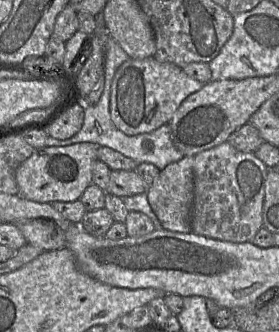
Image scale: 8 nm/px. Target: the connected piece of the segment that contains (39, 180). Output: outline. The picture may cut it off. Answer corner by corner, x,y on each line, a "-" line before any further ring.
84,142
35,149
16,169
19,195
39,203
73,202
80,199
85,189
93,183
93,167
98,160
99,147
96,143

